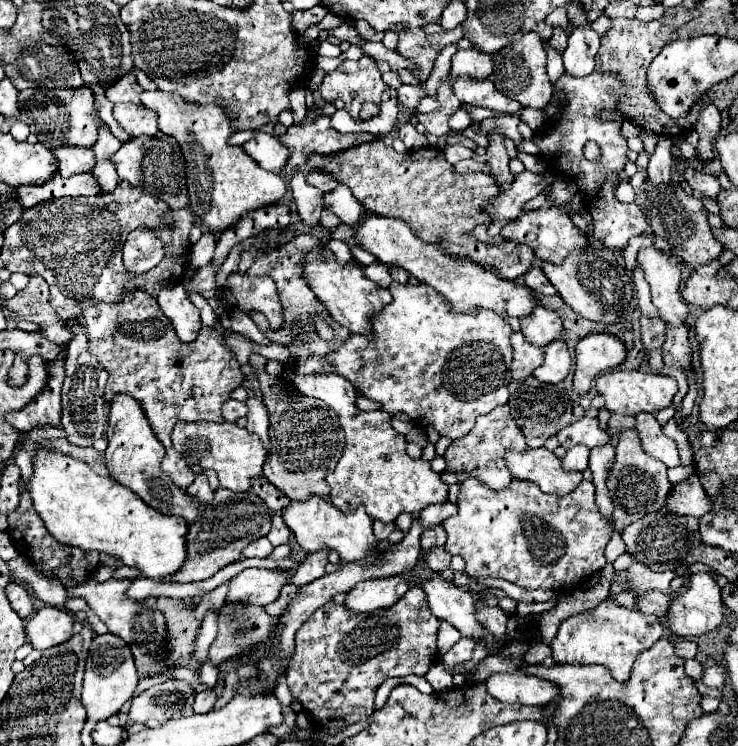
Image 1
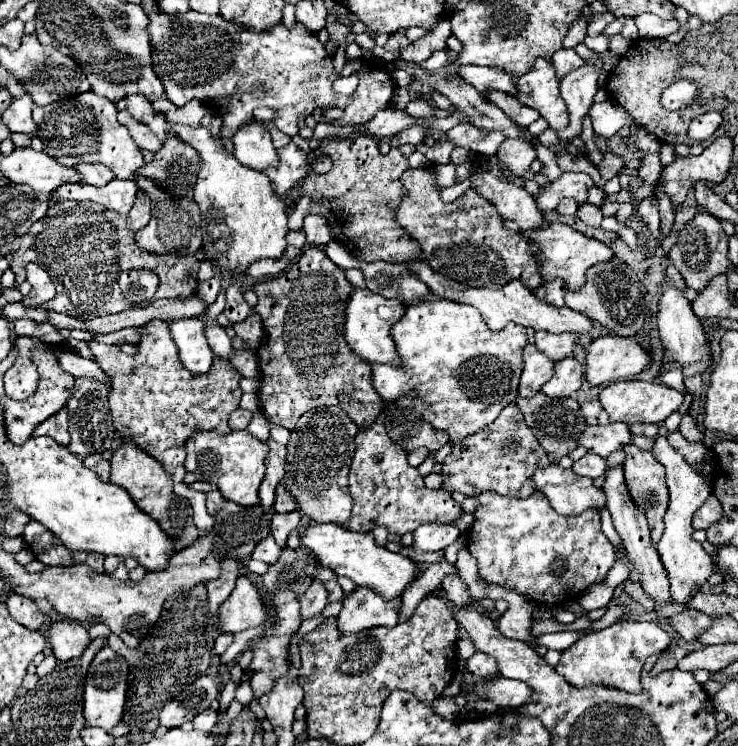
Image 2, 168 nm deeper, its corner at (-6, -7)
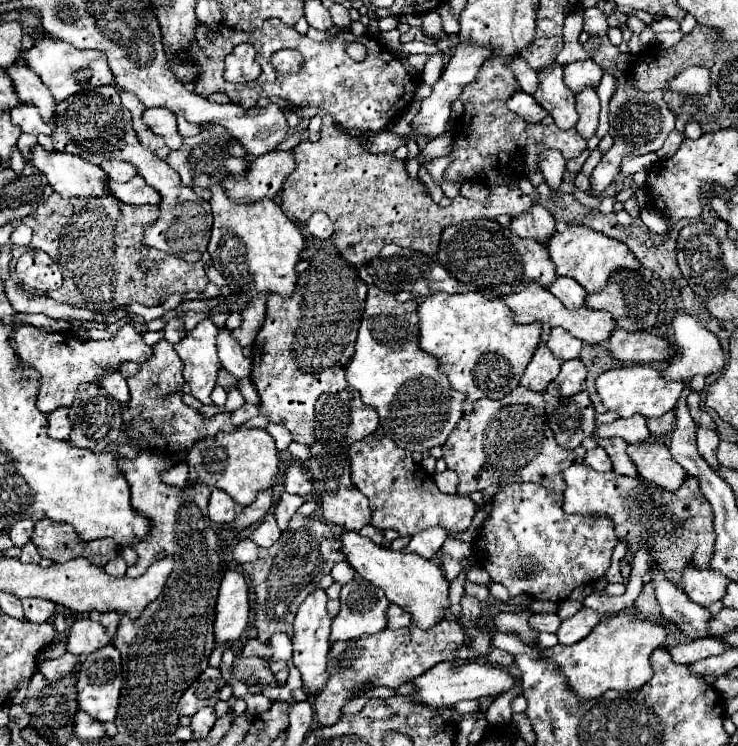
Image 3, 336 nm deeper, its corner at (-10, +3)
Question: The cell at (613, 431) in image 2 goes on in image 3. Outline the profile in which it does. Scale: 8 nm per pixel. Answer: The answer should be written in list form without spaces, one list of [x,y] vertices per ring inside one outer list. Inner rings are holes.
[[[634,415],[628,419],[616,419],[614,423],[608,423],[608,425],[598,425],[596,435],[606,439],[622,437],[628,443],[644,443],[650,439],[650,431],[646,427],[644,415]]]

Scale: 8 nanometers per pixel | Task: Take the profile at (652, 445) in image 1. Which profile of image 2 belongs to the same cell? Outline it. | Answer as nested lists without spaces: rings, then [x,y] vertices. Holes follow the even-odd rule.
[[[656,437],[652,453],[666,467],[666,483],[670,489],[670,505],[668,505],[668,511],[664,515],[666,529],[664,529],[662,539],[658,543],[658,553],[660,553],[660,559],[666,567],[666,571],[668,571],[668,577],[670,577],[672,599],[676,603],[686,603],[694,595],[694,591],[700,589],[702,583],[712,575],[712,569],[714,569],[712,557],[702,549],[700,543],[696,543],[692,539],[692,533],[694,533],[692,515],[698,507],[704,505],[704,501],[712,493],[712,489],[706,483],[706,479],[700,477],[692,469],[692,465],[668,443],[666,437]]]

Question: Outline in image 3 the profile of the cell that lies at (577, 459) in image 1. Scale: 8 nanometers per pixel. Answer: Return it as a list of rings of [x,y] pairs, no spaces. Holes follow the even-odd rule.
[[[596,447],[586,453],[586,465],[594,471],[612,471],[612,461],[602,447]]]

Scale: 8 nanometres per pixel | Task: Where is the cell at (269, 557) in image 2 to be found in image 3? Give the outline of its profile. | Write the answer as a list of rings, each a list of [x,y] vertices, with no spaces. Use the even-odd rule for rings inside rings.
[[[268,513],[268,515],[262,519],[260,527],[250,535],[250,539],[252,539],[258,547],[272,547],[272,545],[280,539],[280,533],[282,533],[282,531],[278,529],[274,515]]]

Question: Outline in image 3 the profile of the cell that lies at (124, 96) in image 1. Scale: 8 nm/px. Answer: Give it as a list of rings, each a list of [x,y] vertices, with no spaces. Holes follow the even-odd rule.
[[[160,107],[160,109],[146,109],[142,119],[144,119],[146,125],[150,125],[150,129],[152,129],[156,135],[164,137],[166,145],[168,145],[172,151],[180,149],[182,137],[180,137],[180,133],[178,133],[178,129],[176,129],[176,115],[174,115],[172,111],[162,109],[162,107]]]

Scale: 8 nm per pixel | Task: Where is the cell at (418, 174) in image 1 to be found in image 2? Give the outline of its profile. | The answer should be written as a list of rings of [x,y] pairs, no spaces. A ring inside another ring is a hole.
[[[428,165],[420,169],[406,169],[400,179],[404,185],[404,195],[400,199],[400,205],[394,209],[396,221],[408,231],[408,235],[414,241],[418,241],[418,245],[422,247],[424,259],[428,261],[432,269],[470,287],[502,287],[510,279],[522,281],[528,289],[536,289],[542,283],[542,275],[536,263],[536,247],[528,239],[524,239],[520,233],[506,231],[504,219],[500,217],[496,207],[492,207],[488,199],[476,193],[476,189],[470,187],[456,201],[444,203],[440,199],[442,187],[436,185],[436,167]]]

